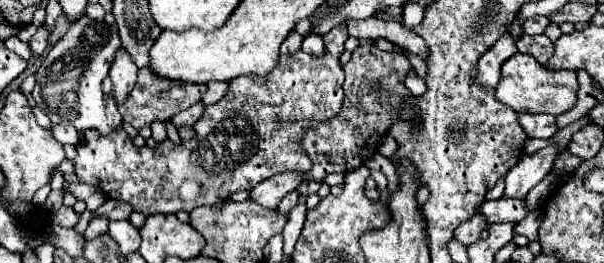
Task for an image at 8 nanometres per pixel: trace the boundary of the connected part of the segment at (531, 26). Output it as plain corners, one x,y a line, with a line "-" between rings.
535,16
533,20
525,22
525,34
543,34
545,28
551,24
551,20
547,16

